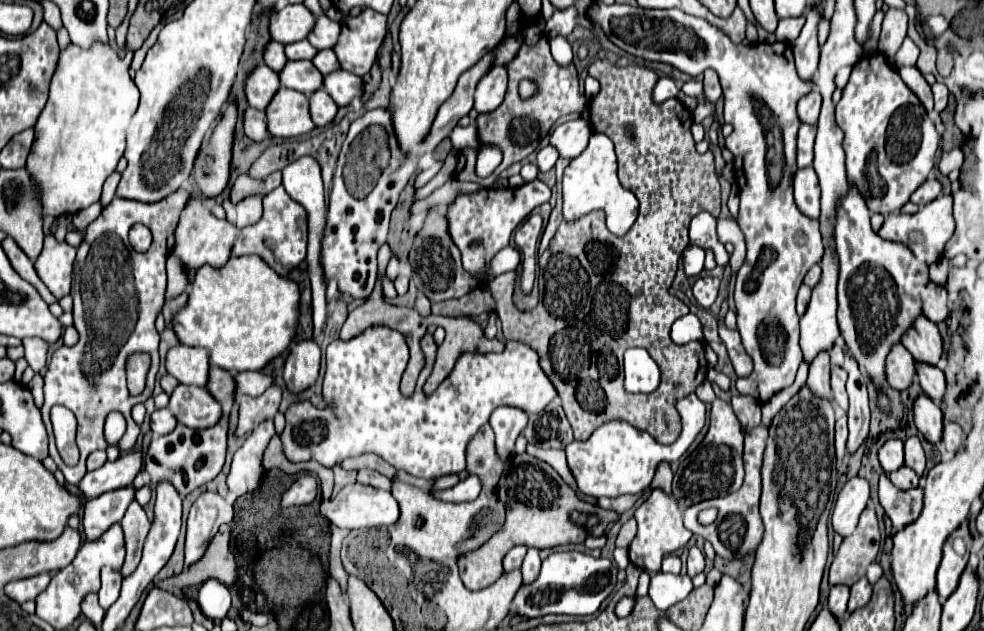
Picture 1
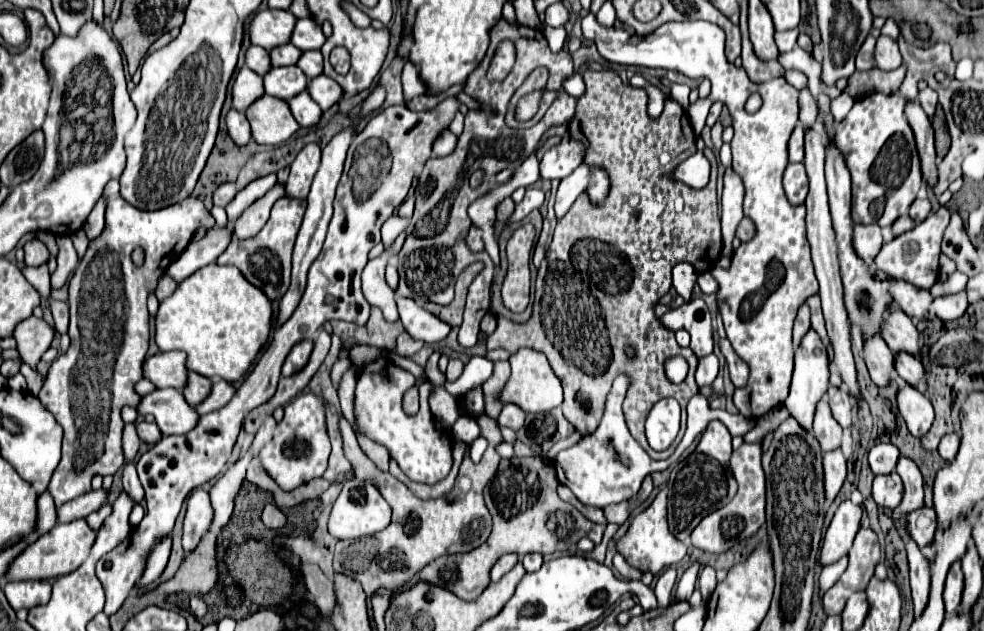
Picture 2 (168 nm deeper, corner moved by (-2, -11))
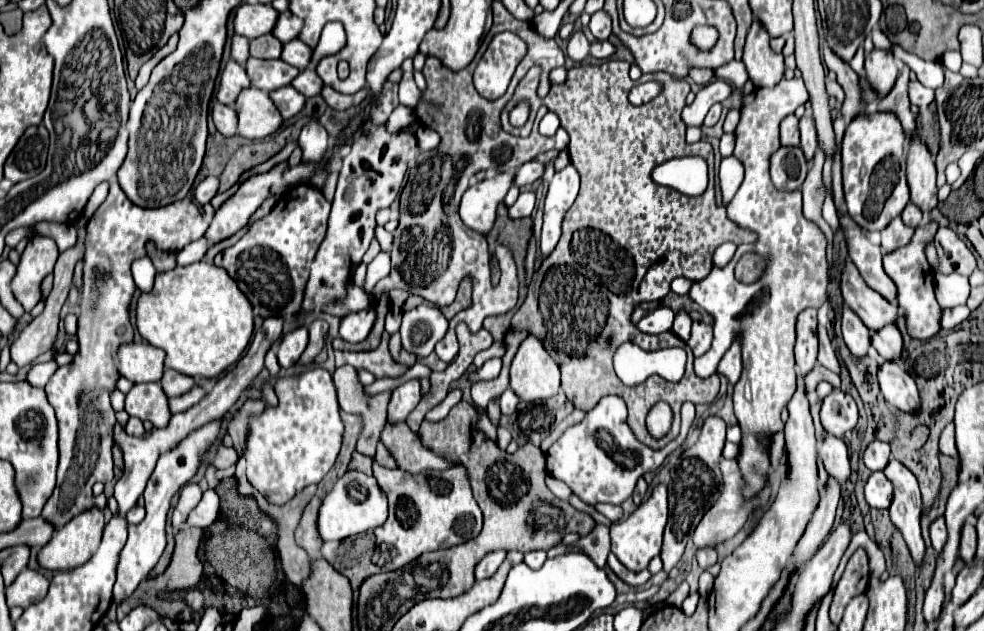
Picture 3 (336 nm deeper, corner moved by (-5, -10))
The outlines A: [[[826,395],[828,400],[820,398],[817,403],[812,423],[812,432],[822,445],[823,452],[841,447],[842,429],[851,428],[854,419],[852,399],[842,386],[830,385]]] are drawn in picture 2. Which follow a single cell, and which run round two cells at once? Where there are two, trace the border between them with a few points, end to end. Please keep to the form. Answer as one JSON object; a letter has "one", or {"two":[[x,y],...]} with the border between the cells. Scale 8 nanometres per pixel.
{"A":{"two":[[828,400],[832,417],[842,428]]}}

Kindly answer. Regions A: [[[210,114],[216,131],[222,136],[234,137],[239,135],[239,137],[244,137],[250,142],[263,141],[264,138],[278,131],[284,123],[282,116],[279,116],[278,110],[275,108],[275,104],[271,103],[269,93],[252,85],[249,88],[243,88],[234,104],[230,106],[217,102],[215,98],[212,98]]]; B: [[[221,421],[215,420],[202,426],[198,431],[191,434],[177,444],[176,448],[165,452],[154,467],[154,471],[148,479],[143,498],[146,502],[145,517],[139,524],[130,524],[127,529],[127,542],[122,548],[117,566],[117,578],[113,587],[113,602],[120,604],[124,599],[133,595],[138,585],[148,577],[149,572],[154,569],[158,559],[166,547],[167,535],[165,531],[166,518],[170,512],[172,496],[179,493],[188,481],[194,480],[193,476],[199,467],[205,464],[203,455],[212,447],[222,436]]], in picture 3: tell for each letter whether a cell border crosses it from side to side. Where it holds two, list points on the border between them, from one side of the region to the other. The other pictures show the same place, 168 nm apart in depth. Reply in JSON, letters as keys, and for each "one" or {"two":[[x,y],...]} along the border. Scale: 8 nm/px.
{"A":{"two":[[233,105],[237,120],[237,134]]},"B":"one"}

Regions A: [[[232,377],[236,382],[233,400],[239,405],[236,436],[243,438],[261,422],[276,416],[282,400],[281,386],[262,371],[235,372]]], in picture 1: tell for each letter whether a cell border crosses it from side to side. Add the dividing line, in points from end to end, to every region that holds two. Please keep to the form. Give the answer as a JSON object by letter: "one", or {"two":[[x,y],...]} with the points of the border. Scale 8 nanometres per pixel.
{"A":{"two":[[273,383],[259,395],[250,396],[244,394],[236,400]]}}

